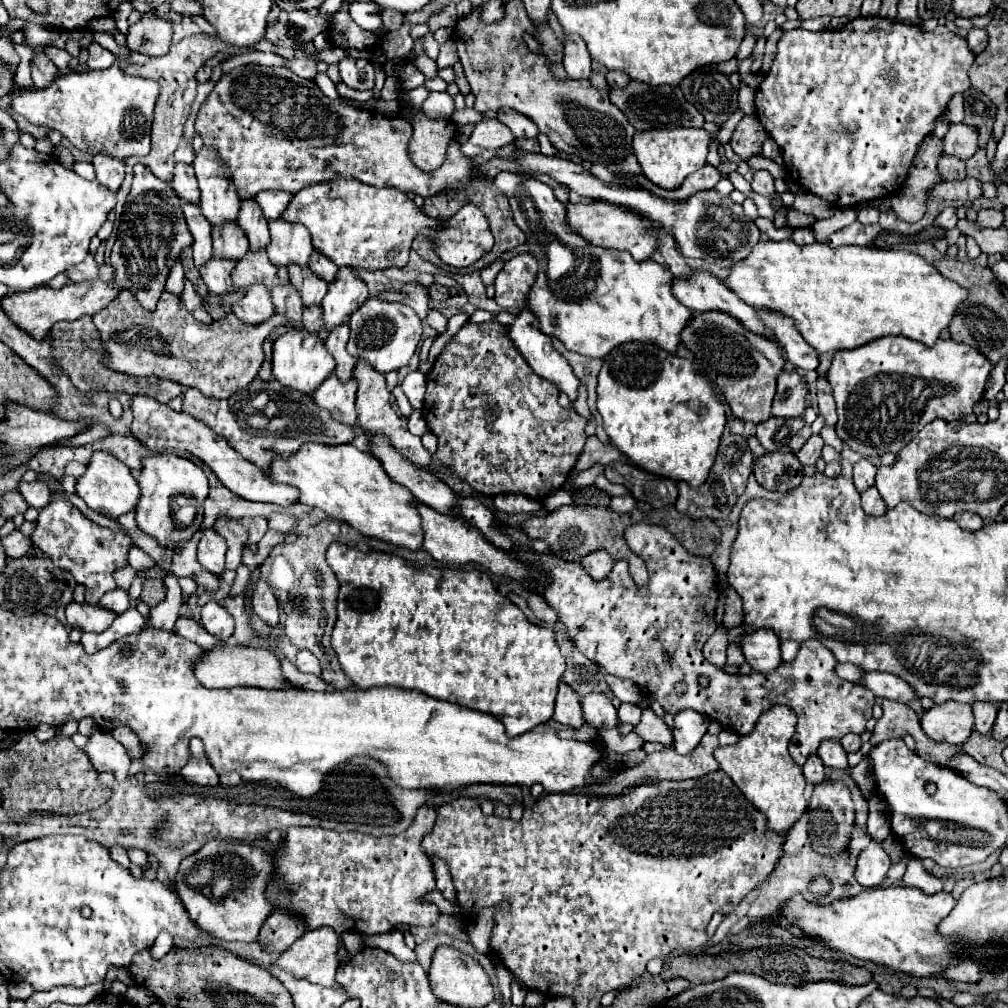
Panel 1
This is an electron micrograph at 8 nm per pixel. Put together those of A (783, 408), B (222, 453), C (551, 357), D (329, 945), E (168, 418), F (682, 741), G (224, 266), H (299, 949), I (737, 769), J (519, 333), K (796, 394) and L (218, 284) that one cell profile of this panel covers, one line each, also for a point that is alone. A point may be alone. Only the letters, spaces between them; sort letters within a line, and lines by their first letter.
A K
B E
C J
D H
F
G L
I

